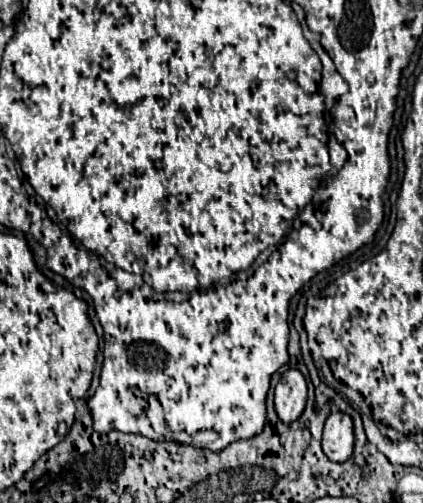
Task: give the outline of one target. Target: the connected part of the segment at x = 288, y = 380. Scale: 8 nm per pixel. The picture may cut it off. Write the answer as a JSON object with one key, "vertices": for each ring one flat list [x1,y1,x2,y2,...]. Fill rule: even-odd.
{"vertices":[[290,368,282,374,274,392,274,404,276,414,284,424,300,418,306,406,306,380,296,368]]}

